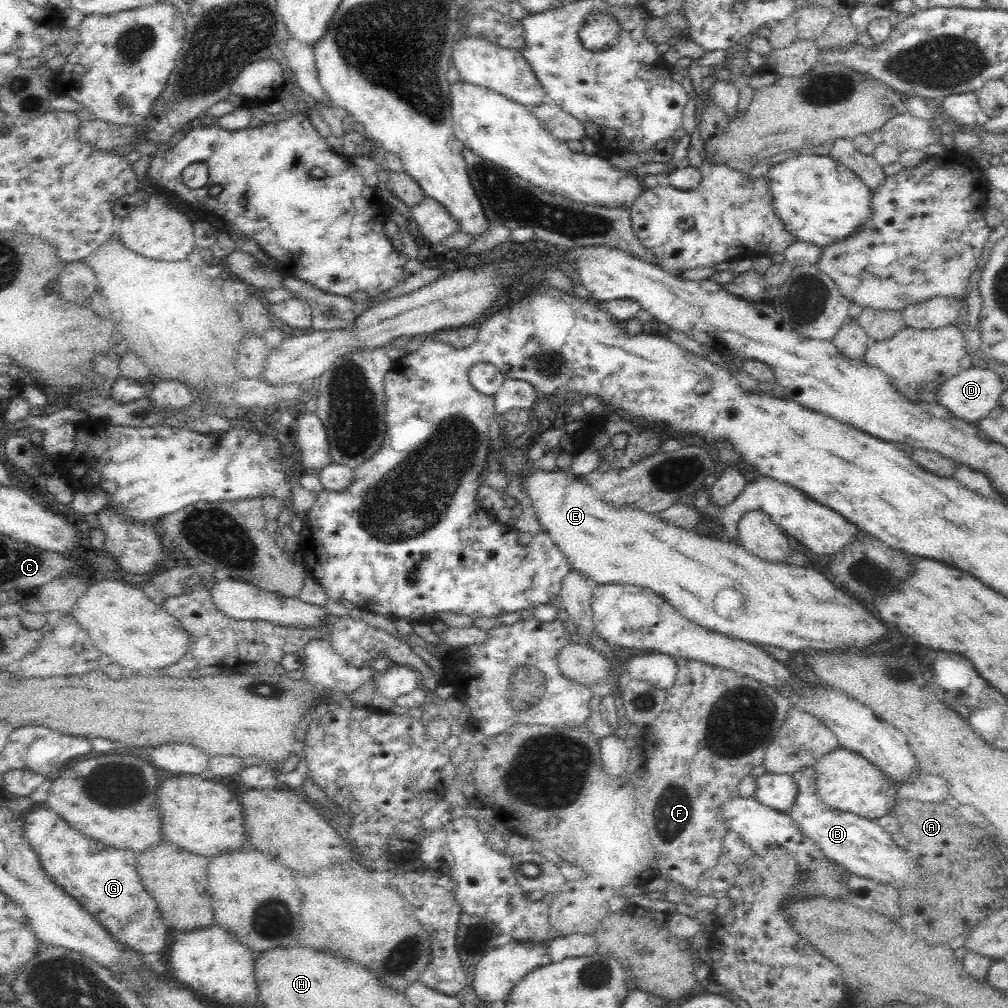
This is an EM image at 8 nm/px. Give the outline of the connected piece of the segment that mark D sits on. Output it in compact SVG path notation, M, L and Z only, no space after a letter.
M972 366L968 369L960 369L956 376L947 378L944 384L938 388L938 400L956 418L961 418L969 423L976 423L982 420L994 408L998 407L998 397L1004 391L1002 379L990 368Z

